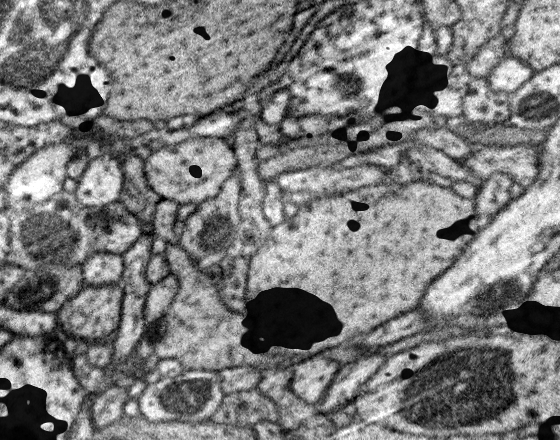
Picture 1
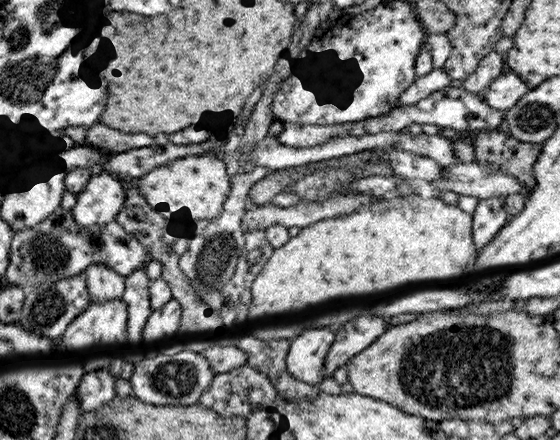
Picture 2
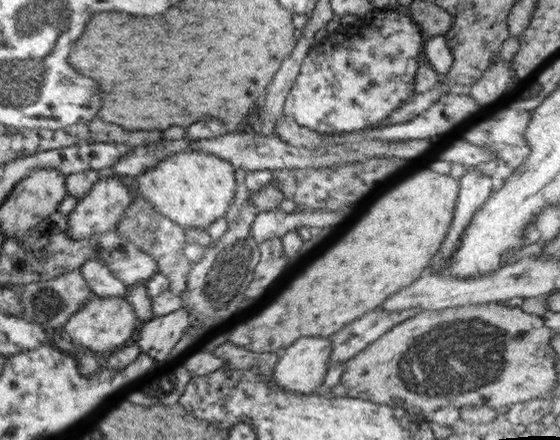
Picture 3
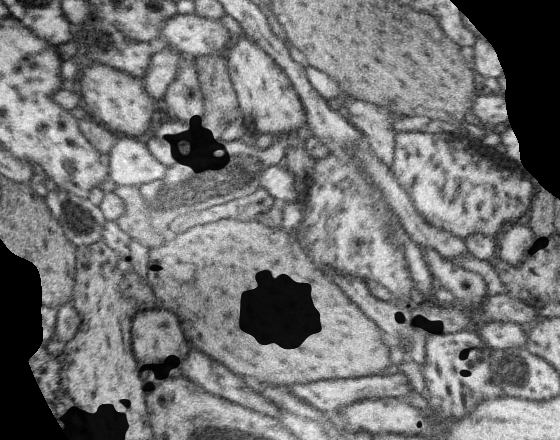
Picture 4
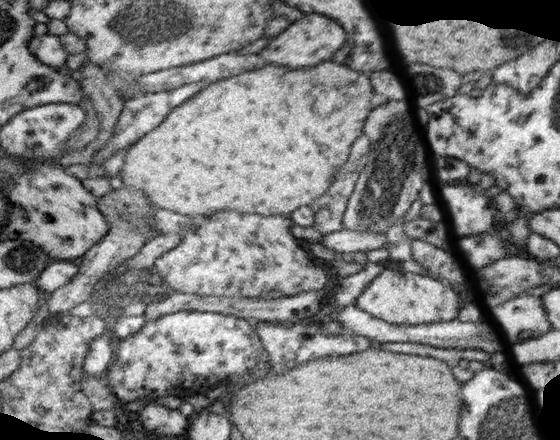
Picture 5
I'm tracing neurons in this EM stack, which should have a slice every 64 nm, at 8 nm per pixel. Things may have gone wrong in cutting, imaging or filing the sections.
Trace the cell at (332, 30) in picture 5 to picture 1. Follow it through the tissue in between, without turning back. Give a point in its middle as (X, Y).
(311, 380)

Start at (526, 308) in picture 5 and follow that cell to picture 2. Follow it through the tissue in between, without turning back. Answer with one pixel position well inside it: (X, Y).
(37, 191)

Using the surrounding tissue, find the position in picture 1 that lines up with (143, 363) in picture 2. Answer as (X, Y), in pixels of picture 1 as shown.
(147, 386)

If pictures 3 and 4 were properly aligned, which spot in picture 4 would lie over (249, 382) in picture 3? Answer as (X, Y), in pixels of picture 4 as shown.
(127, 296)

